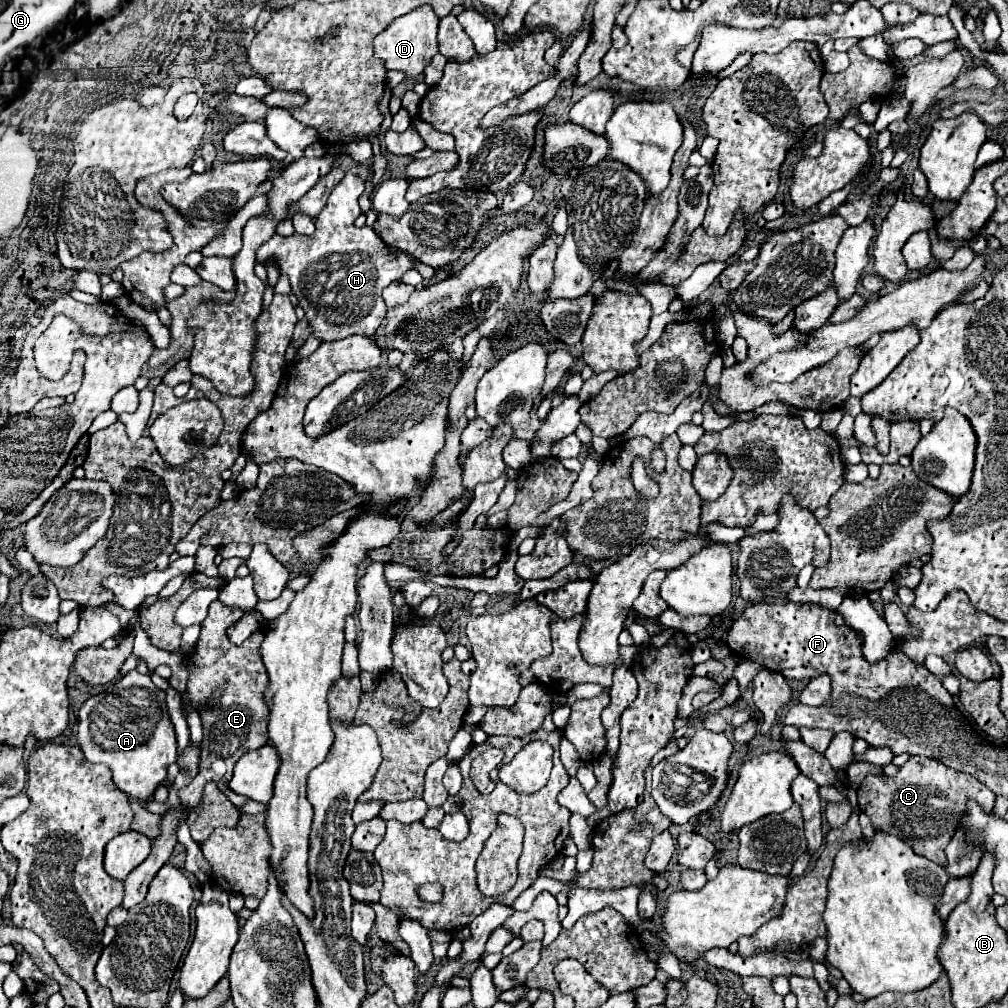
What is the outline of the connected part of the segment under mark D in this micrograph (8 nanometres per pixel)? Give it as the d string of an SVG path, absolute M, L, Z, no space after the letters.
M420 7L414 9L398 19L394 19L382 33L378 33L372 41L374 45L374 57L384 61L386 71L400 71L406 75L406 79L420 79L424 67L432 61L432 57L438 53L438 17L434 15L432 7Z

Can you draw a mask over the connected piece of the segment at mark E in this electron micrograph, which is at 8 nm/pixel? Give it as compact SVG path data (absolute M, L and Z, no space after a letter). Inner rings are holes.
M218 599L210 603L208 617L202 623L200 637L194 645L194 651L184 657L186 671L190 673L186 695L182 701L182 713L188 717L188 707L192 705L200 719L204 737L200 743L200 763L198 763L198 775L192 779L192 783L178 791L180 801L194 809L202 803L204 785L216 783L216 785L228 785L232 779L232 771L236 761L252 751L260 749L262 745L270 743L268 739L268 703L264 699L266 687L268 687L268 673L260 659L260 643L264 639L264 629L256 629L242 645L234 645L228 637L228 627L238 623L242 619L244 611L230 609L222 605ZM216 691L220 691L220 705L208 707L208 701Z

